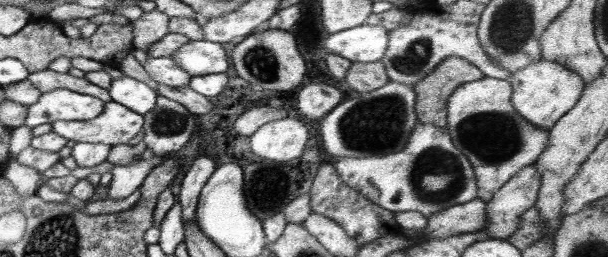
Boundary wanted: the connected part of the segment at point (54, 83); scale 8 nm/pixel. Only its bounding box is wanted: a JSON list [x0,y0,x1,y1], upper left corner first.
[27,69,112,103]

